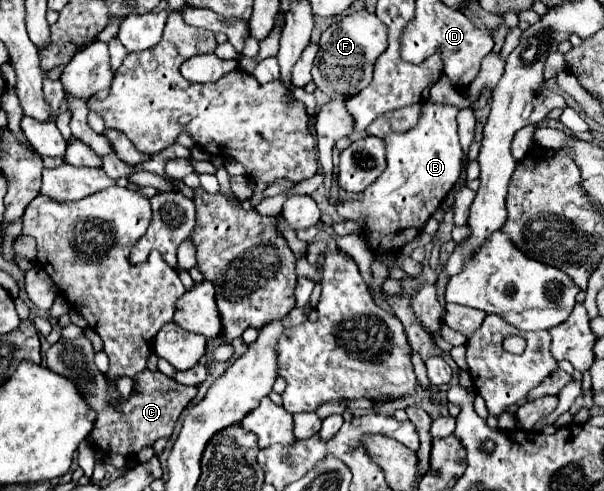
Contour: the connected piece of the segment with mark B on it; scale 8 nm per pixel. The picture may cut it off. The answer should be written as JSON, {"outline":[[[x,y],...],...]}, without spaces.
{"outline":[[[425,102],[421,106],[421,116],[415,128],[403,134],[391,132],[383,138],[389,158],[389,166],[385,168],[385,172],[363,192],[361,198],[349,198],[337,204],[337,212],[341,218],[363,222],[361,234],[373,254],[373,292],[383,292],[381,286],[391,274],[387,258],[391,258],[393,264],[409,276],[419,276],[423,272],[423,262],[415,262],[401,252],[405,244],[419,236],[425,222],[435,214],[435,210],[443,204],[443,200],[459,180],[463,150],[457,136],[457,112],[459,108],[449,104]]]}

